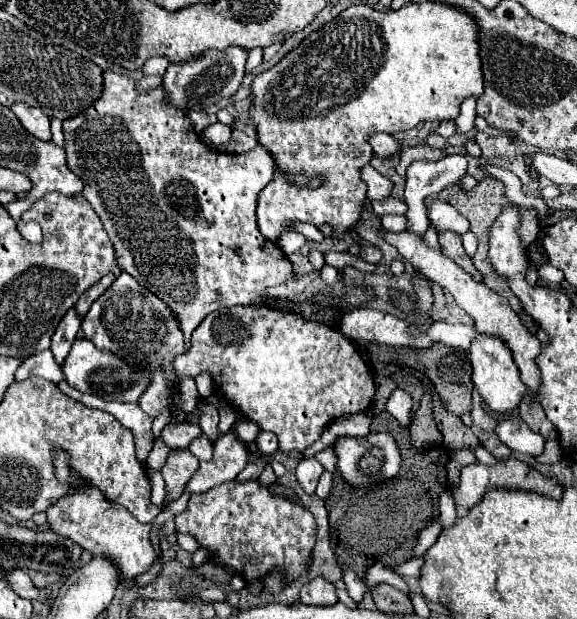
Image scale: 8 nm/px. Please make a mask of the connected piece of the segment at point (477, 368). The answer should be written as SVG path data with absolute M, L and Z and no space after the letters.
M478 336L470 346L470 362L472 362L472 382L490 410L512 412L520 406L522 398L526 396L526 386L518 378L518 368L514 366L512 352L506 348L504 342L500 342L494 336Z

